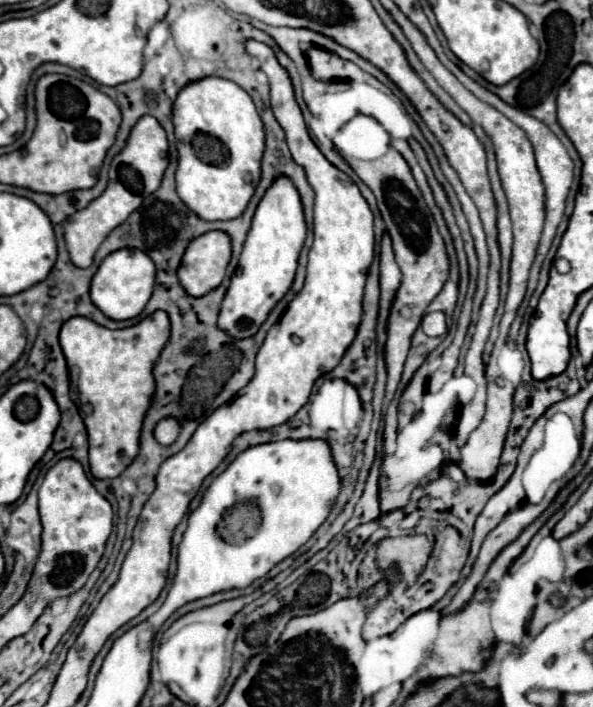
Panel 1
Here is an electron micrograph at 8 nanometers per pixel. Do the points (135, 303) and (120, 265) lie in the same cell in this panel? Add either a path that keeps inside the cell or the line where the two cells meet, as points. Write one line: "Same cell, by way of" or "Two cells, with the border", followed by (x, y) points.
Same cell, by way of (118, 286)

